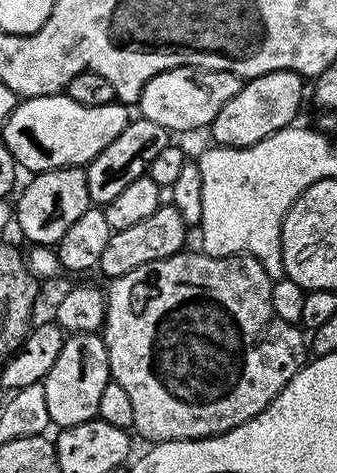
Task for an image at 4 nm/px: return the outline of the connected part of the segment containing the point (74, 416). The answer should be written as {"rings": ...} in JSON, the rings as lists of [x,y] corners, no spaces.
{"rings":[[[99,332],[70,333],[63,341],[61,354],[57,354],[57,362],[53,362],[42,383],[51,424],[62,430],[96,419],[97,405],[109,381],[109,354],[102,335]]]}

